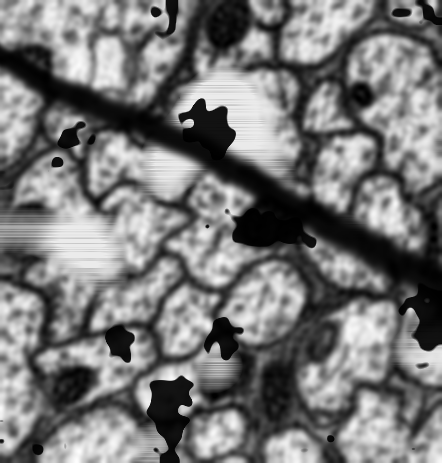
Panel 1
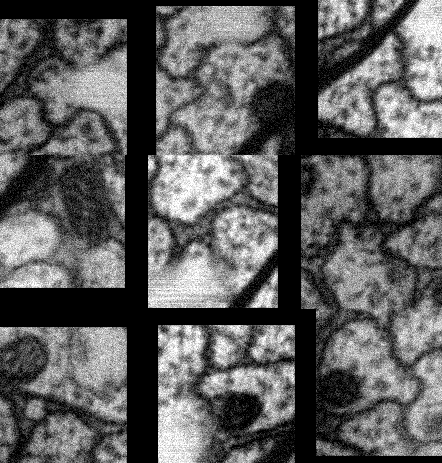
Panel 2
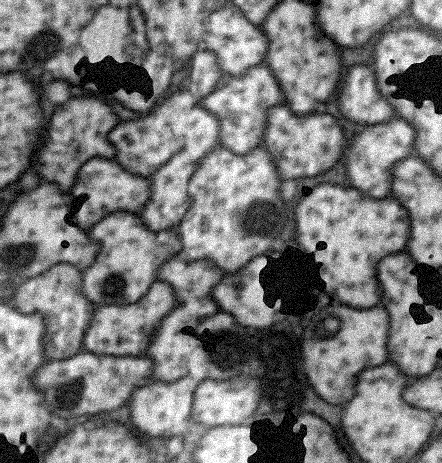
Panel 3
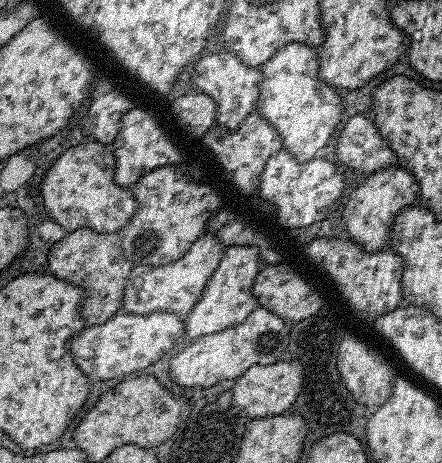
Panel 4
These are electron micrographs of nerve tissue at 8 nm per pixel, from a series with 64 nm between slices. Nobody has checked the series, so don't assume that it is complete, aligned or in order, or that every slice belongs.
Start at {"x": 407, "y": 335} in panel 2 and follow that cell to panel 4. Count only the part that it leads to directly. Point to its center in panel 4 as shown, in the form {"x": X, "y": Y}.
{"x": 148, "y": 140}

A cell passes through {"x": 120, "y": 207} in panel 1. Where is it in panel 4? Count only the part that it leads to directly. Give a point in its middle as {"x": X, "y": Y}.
{"x": 173, "y": 214}

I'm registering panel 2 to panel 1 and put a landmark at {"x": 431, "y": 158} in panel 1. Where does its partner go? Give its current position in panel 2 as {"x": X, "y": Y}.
{"x": 267, "y": 298}

